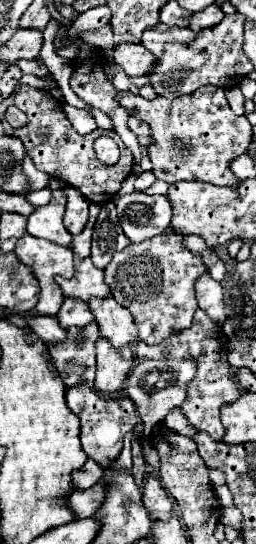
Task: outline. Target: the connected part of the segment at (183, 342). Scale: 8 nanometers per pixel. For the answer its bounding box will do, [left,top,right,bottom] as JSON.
[136,310,240,442]

